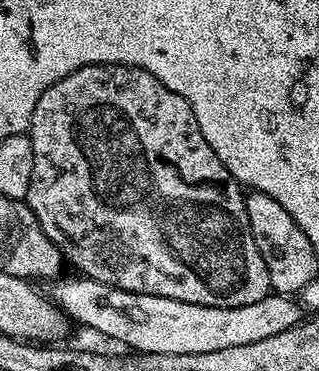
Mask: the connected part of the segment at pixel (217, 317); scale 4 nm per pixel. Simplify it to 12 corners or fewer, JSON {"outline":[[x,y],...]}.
{"outline":[[60,277],[76,324],[145,355],[215,353],[298,325],[270,293],[211,307]]}

